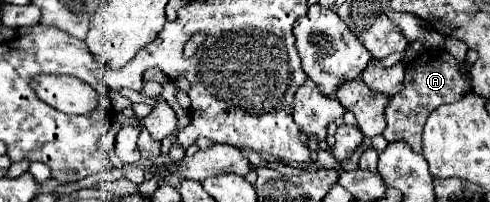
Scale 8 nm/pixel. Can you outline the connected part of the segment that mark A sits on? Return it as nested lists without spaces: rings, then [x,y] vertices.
[[[450,53],[426,55],[424,61],[416,63],[412,69],[408,69],[402,91],[396,93],[386,107],[386,121],[388,121],[388,127],[384,131],[386,141],[392,143],[398,139],[404,139],[410,143],[414,153],[422,153],[422,129],[424,129],[424,121],[426,121],[428,113],[432,113],[432,109],[440,107],[442,103],[458,101],[468,91],[470,91],[468,77],[464,77],[460,73],[460,65],[456,63],[456,59]]]

